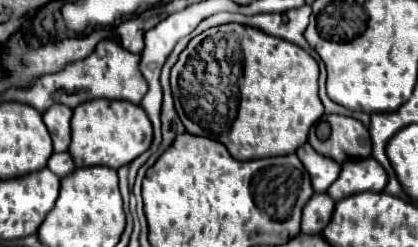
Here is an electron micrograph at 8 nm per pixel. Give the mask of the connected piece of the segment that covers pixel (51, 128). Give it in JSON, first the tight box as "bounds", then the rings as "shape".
{"bounds":[43,105,73,153],"shape":[[[51,105],[45,113],[43,113],[43,123],[53,139],[53,151],[61,153],[69,149],[71,143],[71,115],[73,111],[65,105]]]}

